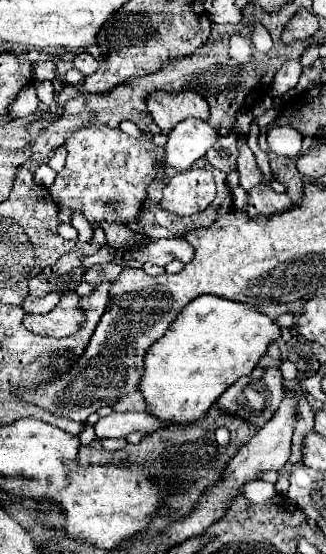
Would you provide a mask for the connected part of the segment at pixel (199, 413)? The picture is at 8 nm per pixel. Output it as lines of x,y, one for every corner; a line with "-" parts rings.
201,295
193,303
189,303
177,319
169,325
165,335
157,339
145,351
143,359
143,377
139,381
139,391
145,399
147,413
157,417
165,425
177,425
177,427
189,427
189,423
195,423
197,419
205,417
209,407
239,379
245,375
251,375
253,367
259,363
259,357
265,353
267,345
281,337
279,327
269,319
267,315
255,311
255,307
245,303
233,303
227,299
221,299
217,295

